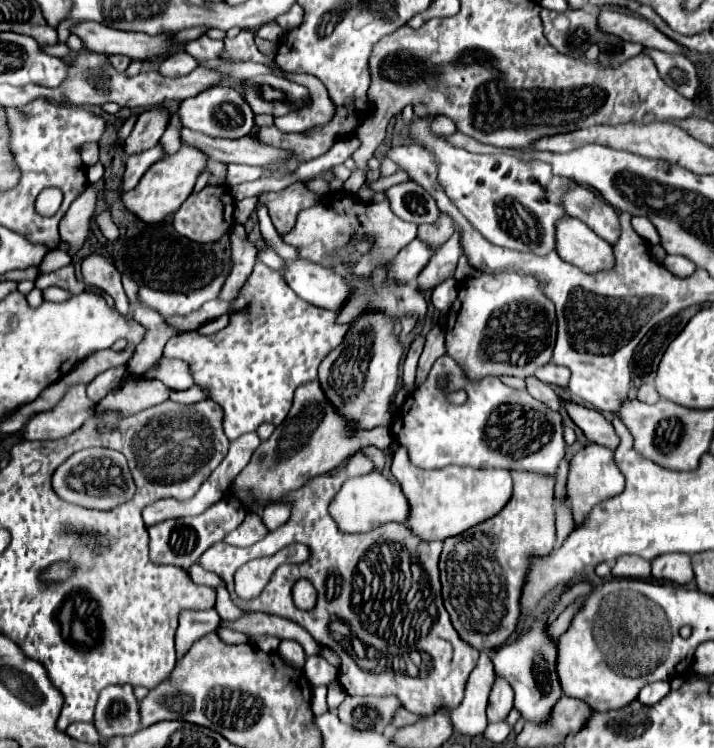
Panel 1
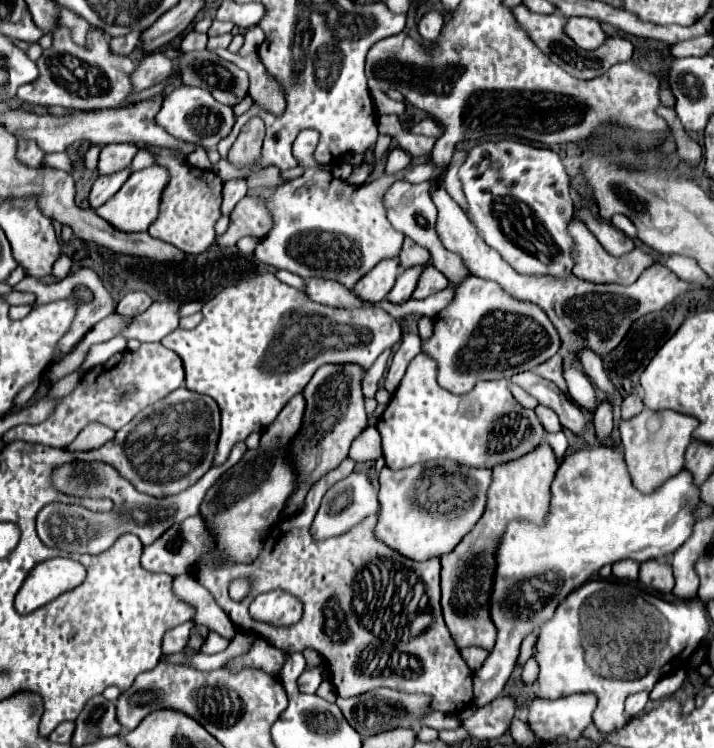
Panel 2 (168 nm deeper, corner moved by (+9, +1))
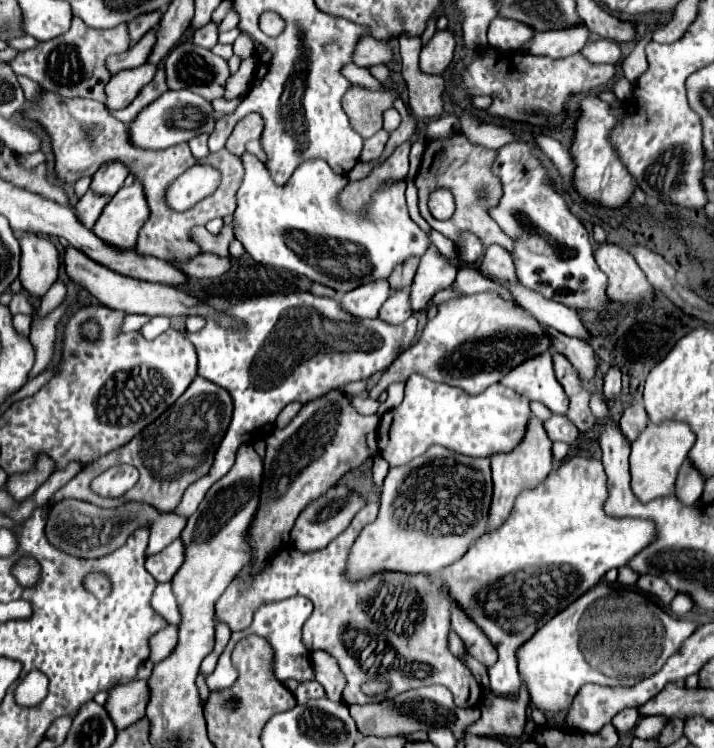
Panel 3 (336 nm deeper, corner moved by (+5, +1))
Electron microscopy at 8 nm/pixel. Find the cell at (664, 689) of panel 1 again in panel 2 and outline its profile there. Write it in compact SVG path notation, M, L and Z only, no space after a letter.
M638 692L638 694L632 694L628 700L626 700L626 708L624 708L624 714L626 718L634 718L638 716L648 704L648 694L646 692Z

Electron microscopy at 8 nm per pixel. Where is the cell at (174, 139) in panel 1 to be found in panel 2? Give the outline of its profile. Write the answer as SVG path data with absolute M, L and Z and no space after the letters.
M140 150L140 152L134 156L134 160L132 160L130 172L142 170L142 168L146 168L146 166L152 166L152 164L154 164L154 156L152 156L150 152L142 152L142 150Z

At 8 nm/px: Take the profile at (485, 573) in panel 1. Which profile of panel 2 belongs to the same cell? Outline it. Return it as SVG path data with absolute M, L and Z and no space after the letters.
M548 442L528 452L518 460L506 464L496 464L492 468L492 484L488 488L488 502L482 518L470 534L454 548L454 552L442 556L442 610L446 626L458 648L480 646L492 650L496 642L496 628L490 620L490 586L496 568L496 544L506 524L516 518L526 518L534 524L542 524L550 506L550 484L554 472L558 470L558 460Z

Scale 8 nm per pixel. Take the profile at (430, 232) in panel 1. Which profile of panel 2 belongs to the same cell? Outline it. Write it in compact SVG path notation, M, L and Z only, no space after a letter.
M410 238L404 240L404 246L398 254L398 264L402 270L426 264L428 260L430 260L430 254L426 252L426 248L422 248L420 244L414 244L414 240L410 240Z

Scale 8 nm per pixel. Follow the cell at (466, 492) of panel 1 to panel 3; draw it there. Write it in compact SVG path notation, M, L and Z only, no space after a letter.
M430 446L428 454L406 466L390 468L382 486L378 518L364 526L350 550L350 576L360 580L378 570L436 574L460 560L486 532L490 500L488 458L470 458L442 446Z

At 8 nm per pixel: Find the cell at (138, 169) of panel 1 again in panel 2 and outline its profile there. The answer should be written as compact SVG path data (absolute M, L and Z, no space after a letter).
M122 170L122 172L116 172L114 176L98 176L96 182L92 184L92 190L90 190L90 196L88 196L88 202L90 202L90 208L98 208L102 206L106 200L110 200L118 190L120 186L126 182L126 178L130 176L130 170Z

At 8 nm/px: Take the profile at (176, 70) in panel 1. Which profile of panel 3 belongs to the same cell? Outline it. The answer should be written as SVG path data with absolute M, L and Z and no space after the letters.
M146 62L138 68L130 68L130 70L122 70L122 72L114 74L110 78L110 82L106 84L108 100L104 102L104 106L110 110L126 108L140 94L142 86L154 78L156 70L158 70L158 66Z

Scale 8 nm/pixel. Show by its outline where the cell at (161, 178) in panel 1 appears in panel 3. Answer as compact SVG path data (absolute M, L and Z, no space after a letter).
M140 182L122 186L102 210L94 224L94 234L118 248L134 248L138 230L148 222L150 210Z

